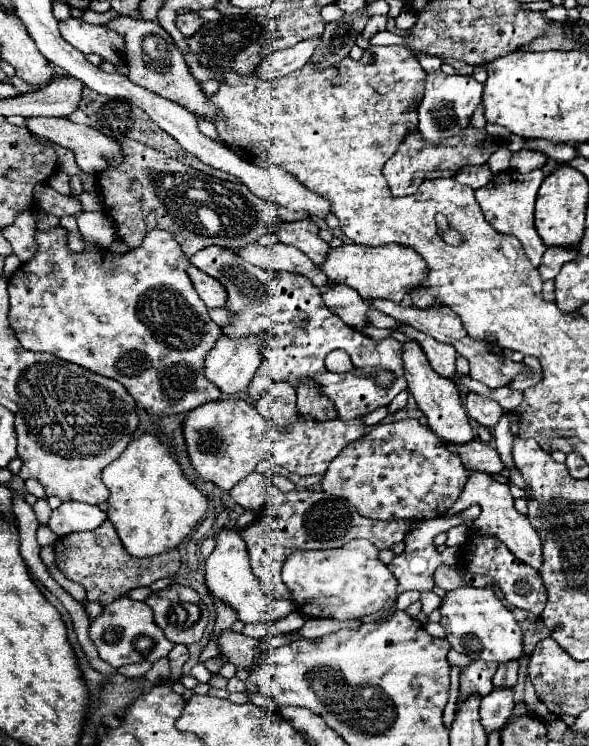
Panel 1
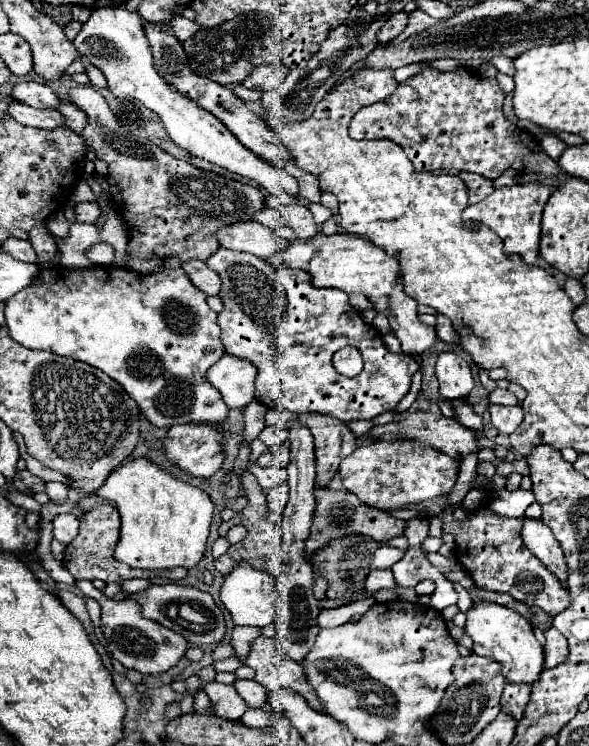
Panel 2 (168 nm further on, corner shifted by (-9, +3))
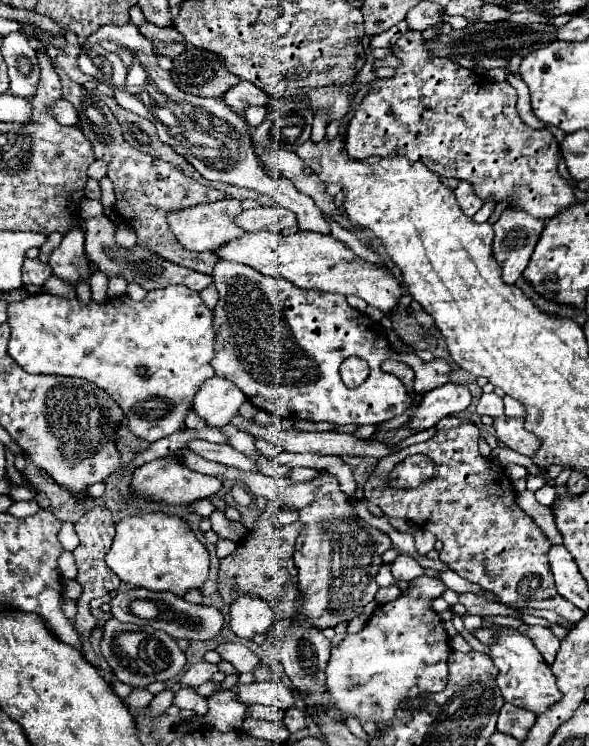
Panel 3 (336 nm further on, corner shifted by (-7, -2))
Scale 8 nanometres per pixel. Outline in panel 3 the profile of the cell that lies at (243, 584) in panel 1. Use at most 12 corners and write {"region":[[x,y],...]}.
{"region":[[242,595],[230,607],[240,639],[264,635],[274,611],[260,597]]}

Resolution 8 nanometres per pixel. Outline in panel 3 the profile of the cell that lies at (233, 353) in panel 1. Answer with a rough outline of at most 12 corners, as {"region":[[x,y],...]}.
{"region":[[224,377],[198,389],[192,407],[208,427],[220,429],[246,397]]}

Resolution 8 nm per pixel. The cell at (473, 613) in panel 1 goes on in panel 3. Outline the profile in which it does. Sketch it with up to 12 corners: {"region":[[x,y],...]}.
{"region":[[498,627],[488,649],[506,703],[540,715],[556,677],[526,635]]}

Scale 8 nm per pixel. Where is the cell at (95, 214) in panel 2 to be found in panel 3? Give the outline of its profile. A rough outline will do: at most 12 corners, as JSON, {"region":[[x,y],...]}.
{"region":[[106,215],[86,219],[86,255],[108,277],[144,291],[202,291],[210,275],[142,245],[124,249]]}

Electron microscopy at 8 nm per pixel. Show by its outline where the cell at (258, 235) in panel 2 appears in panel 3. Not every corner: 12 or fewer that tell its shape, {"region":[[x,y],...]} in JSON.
{"region":[[238,199],[170,211],[188,251],[214,251],[244,231]]}

